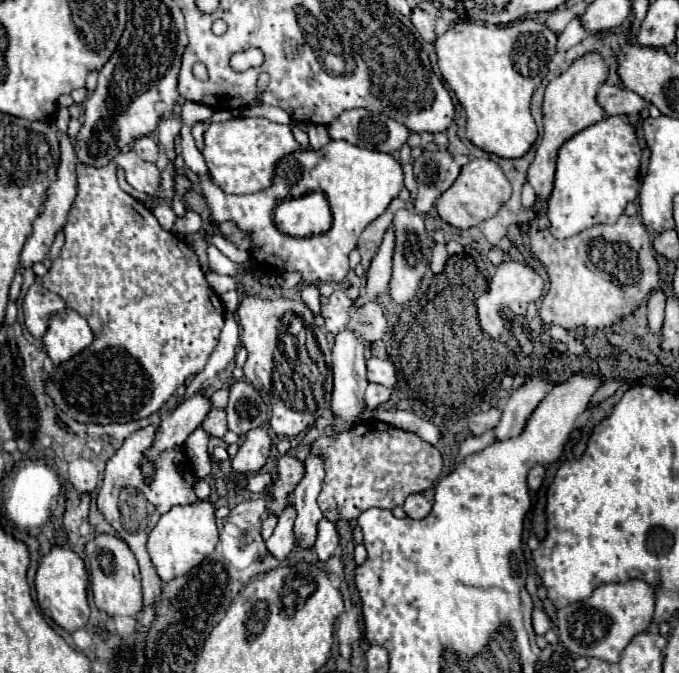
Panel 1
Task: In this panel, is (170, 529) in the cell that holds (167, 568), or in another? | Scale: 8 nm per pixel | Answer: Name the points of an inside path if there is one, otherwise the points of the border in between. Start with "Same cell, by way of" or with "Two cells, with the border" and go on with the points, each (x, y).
Same cell, by way of (163, 535)

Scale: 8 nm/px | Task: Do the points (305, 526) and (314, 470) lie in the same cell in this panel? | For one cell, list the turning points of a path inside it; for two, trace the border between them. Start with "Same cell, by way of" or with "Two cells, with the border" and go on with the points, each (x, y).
Same cell, by way of (309, 498)

